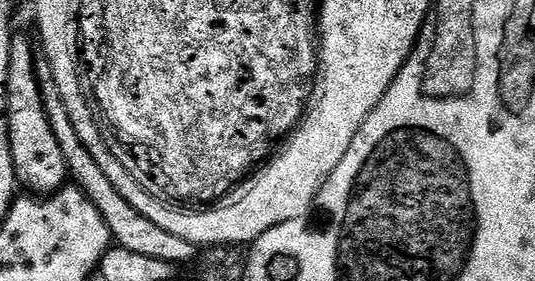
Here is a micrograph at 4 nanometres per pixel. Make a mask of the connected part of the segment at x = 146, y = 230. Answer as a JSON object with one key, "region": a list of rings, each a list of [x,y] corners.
{"region":[[[43,54],[36,57],[36,76],[38,77],[38,89],[42,93],[42,106],[46,108],[46,117],[50,117],[50,129],[54,129],[54,137],[58,140],[58,145],[62,148],[62,157],[66,157],[66,169],[68,170],[71,182],[80,188],[90,201],[102,213],[102,221],[112,233],[115,246],[122,249],[130,249],[134,253],[145,255],[145,257],[155,257],[158,261],[166,261],[183,265],[195,257],[198,251],[197,244],[186,241],[186,237],[178,237],[173,231],[162,229],[159,225],[154,225],[150,217],[142,217],[118,189],[114,189],[114,184],[110,182],[110,177],[106,177],[106,172],[94,161],[90,149],[82,145],[78,133],[74,129],[74,124],[70,121],[70,113],[66,113],[66,104],[62,101],[62,93],[58,93],[58,85],[54,82],[54,69],[50,69],[50,61]]]}

